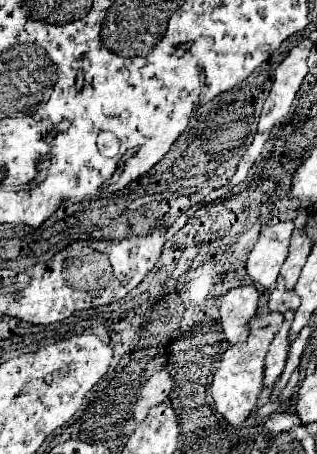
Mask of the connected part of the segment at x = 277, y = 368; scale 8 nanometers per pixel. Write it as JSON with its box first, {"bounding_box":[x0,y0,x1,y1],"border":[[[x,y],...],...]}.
{"bounding_box":[264,311,294,387],"border":[[[286,311],[284,315],[284,323],[278,331],[278,335],[274,337],[272,345],[270,345],[270,351],[266,355],[266,371],[264,371],[264,383],[266,387],[274,385],[286,365],[286,357],[288,357],[288,349],[290,349],[290,341],[288,341],[288,331],[290,331],[290,325],[292,325],[292,319],[294,319],[294,311]]]}

